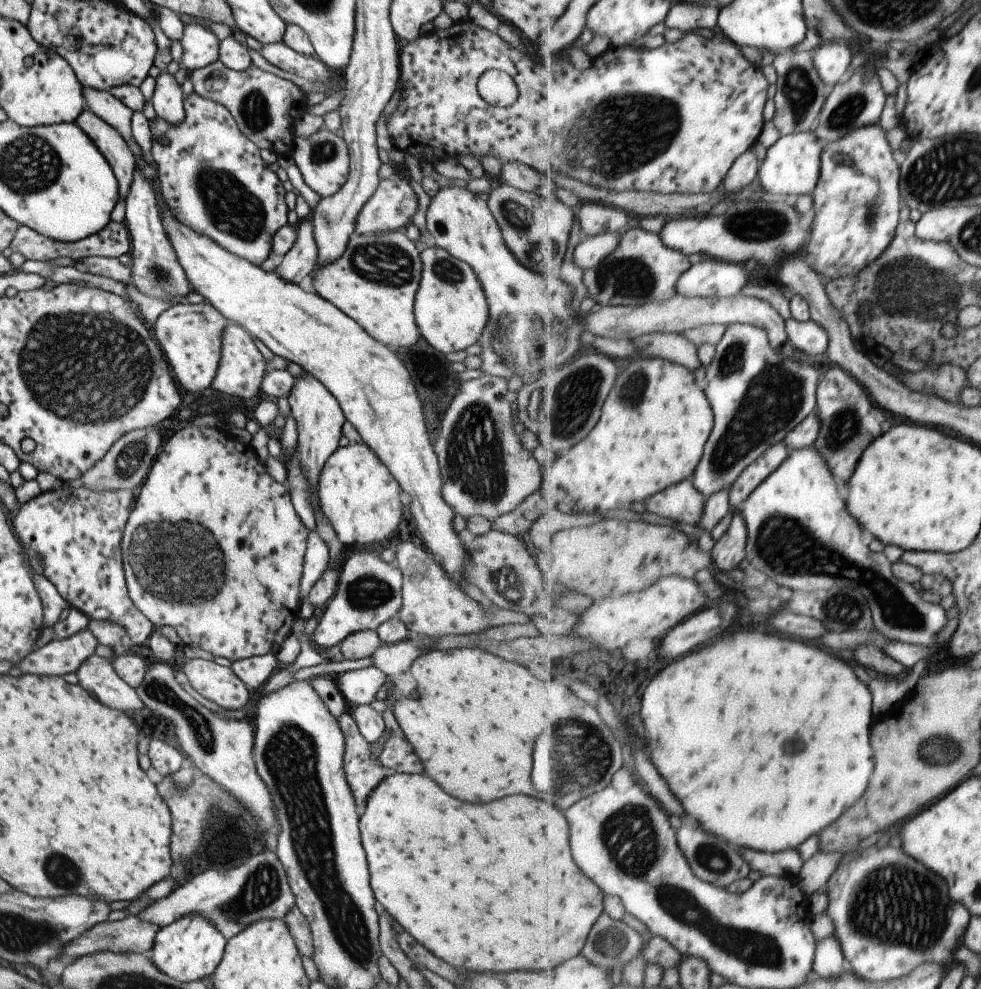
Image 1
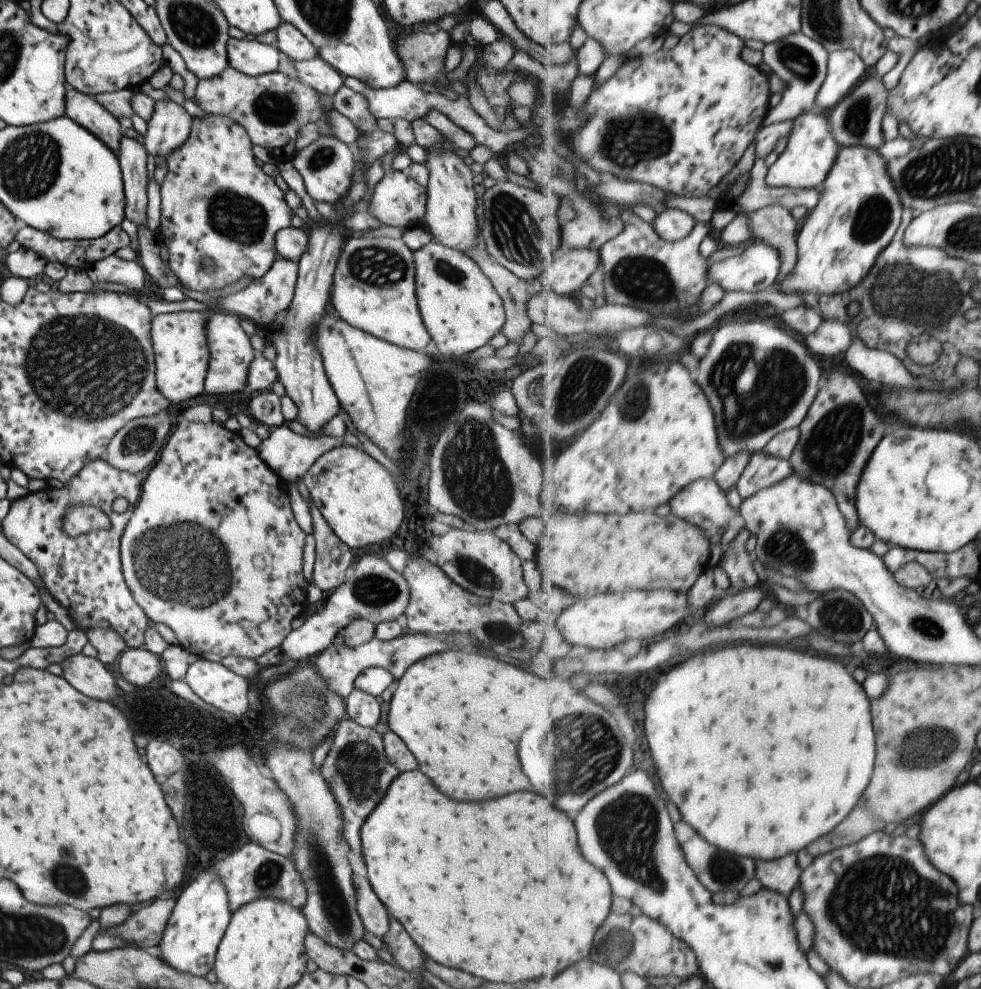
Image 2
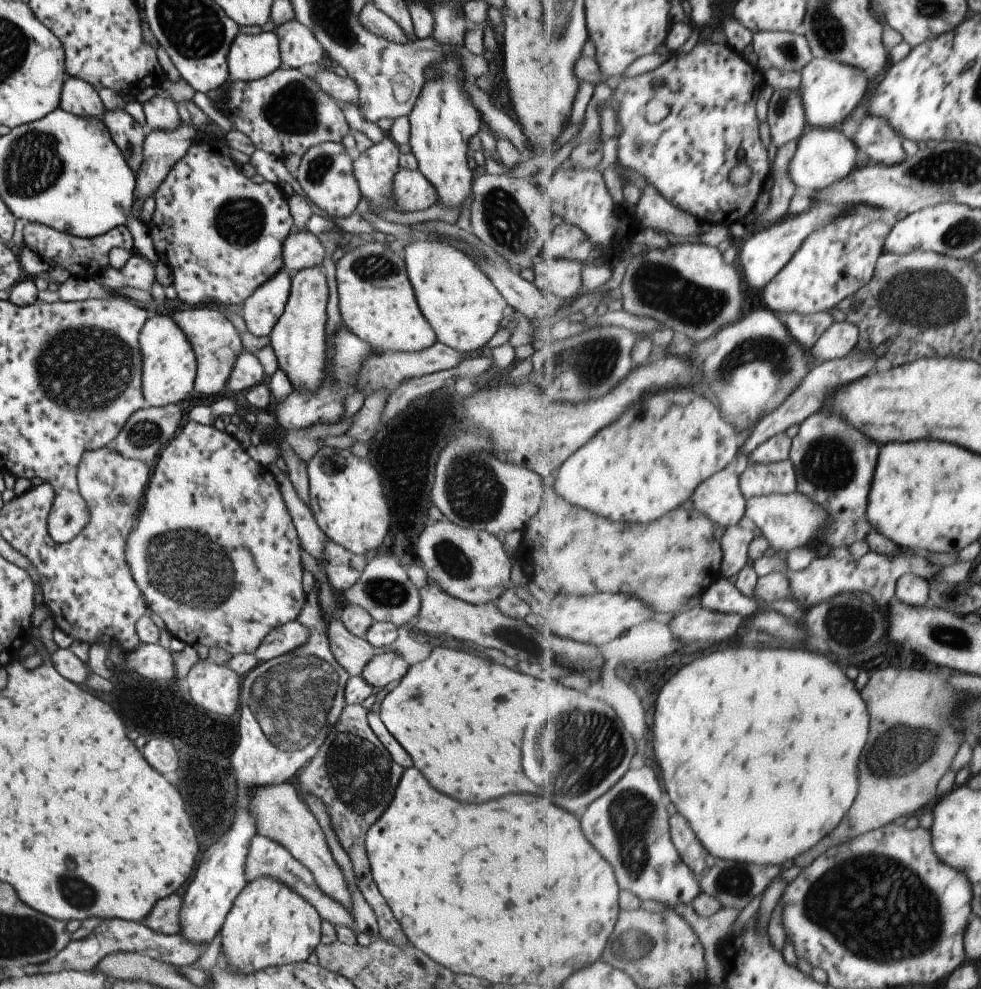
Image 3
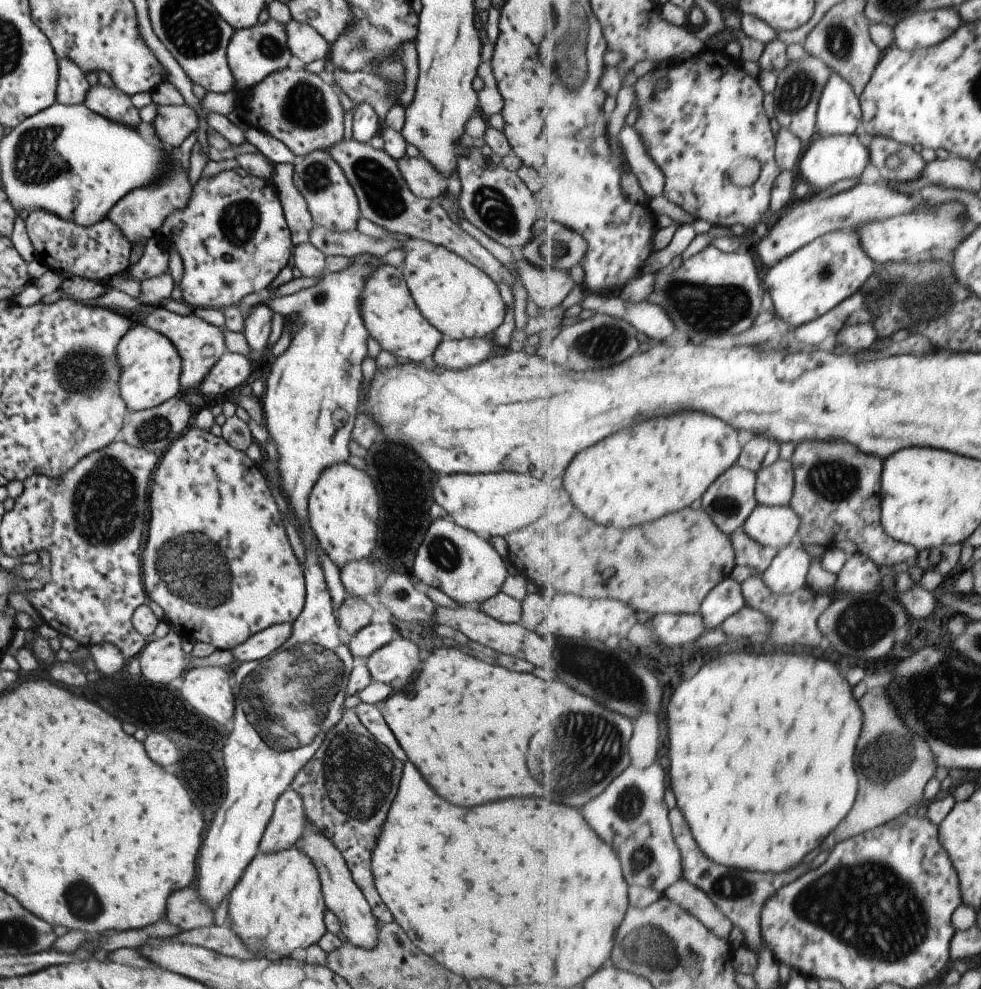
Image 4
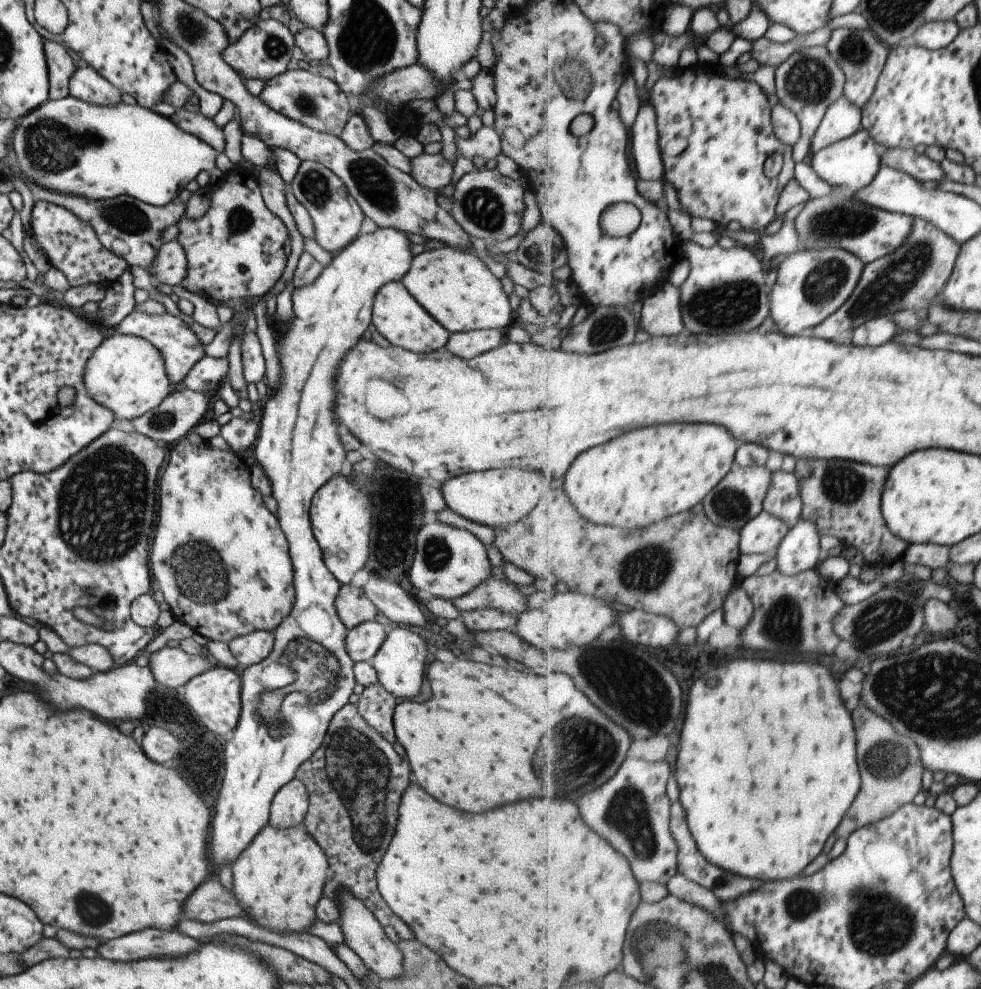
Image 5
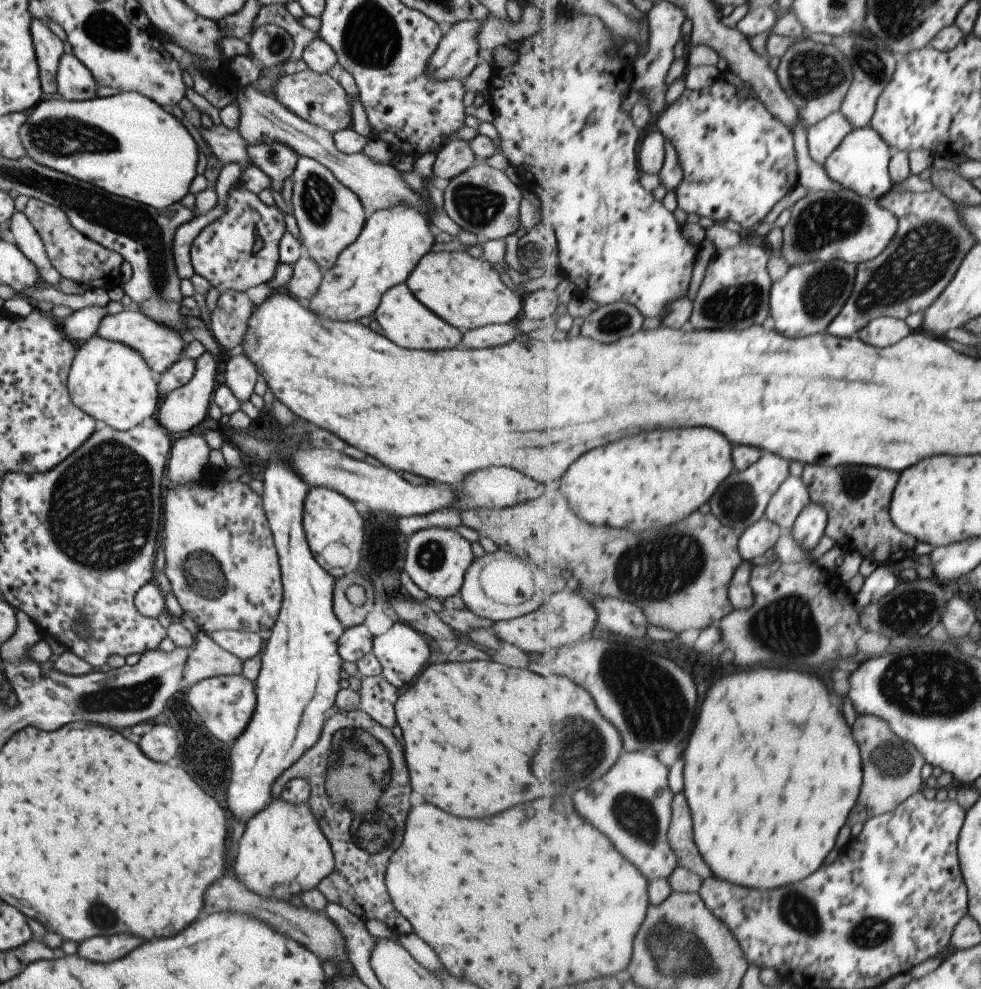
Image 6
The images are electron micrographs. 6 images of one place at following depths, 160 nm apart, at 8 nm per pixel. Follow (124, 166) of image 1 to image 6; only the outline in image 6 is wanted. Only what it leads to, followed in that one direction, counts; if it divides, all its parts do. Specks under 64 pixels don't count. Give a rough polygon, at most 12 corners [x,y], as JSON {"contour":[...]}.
{"contour":[[39,18],[29,34],[40,90],[56,93],[55,70],[63,44]]}

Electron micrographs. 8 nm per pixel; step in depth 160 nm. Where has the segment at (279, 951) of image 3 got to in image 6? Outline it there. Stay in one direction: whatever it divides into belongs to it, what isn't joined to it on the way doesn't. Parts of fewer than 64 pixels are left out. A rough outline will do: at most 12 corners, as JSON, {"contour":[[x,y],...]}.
{"contour":[[271,798],[231,864],[259,896],[316,888],[334,859],[308,802]]}

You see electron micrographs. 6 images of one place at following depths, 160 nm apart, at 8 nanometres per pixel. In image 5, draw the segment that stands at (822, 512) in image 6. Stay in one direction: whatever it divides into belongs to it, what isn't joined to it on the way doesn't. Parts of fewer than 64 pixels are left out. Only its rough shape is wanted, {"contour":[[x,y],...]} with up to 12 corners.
{"contour":[[797,522],[776,552],[788,577],[813,570],[825,553],[816,524]]}

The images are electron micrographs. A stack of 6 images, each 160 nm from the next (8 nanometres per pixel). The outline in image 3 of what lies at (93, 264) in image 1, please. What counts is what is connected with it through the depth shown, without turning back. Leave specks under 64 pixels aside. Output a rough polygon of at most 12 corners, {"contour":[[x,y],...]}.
{"contour":[[135,255],[93,280],[113,289],[149,291],[153,268]]}

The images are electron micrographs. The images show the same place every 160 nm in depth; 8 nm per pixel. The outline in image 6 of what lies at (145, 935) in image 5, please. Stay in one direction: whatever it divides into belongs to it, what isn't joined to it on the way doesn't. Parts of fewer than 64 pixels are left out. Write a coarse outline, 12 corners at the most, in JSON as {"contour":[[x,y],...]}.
{"contour":[[131,934],[89,938],[77,958],[111,962],[143,940]]}

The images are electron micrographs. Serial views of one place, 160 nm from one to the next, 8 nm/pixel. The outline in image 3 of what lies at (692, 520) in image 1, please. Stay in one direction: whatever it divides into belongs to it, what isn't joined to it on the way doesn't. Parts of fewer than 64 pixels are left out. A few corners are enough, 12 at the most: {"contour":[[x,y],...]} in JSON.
{"contour":[[733,466],[703,481],[693,508],[729,527],[746,516]]}

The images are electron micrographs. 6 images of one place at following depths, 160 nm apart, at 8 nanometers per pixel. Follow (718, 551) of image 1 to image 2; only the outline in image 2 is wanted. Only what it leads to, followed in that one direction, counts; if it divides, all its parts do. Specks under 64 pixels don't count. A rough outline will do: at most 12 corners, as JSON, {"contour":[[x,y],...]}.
{"contour":[[741,529],[718,563],[738,591],[759,586]]}

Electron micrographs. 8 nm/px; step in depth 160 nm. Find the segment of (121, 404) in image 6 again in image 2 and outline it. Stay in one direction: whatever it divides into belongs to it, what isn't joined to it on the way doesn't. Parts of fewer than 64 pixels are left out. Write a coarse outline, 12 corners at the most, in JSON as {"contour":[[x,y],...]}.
{"contour":[[207,313],[152,315],[156,389],[171,404],[204,391]]}

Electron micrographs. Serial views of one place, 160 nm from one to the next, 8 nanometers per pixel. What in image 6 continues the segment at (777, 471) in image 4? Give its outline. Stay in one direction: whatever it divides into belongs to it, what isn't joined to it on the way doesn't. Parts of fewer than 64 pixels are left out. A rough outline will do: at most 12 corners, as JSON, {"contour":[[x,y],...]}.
{"contour":[[790,476],[771,500],[765,518],[783,532],[794,529],[811,503],[802,477]]}

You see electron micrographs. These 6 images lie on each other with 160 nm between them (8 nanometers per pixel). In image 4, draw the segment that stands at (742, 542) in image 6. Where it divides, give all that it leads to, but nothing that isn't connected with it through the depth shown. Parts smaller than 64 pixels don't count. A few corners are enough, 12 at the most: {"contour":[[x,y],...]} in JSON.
{"contour":[[758,504],[744,531],[757,544],[783,549],[802,519],[791,506]]}

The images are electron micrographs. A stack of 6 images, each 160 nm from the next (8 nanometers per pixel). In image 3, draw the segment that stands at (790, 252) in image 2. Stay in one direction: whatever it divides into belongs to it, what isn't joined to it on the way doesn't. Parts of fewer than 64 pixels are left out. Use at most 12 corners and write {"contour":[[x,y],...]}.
{"contour":[[798,141],[777,148],[768,209],[751,212],[749,227],[774,225],[789,218],[790,202],[799,189],[788,175]]}

